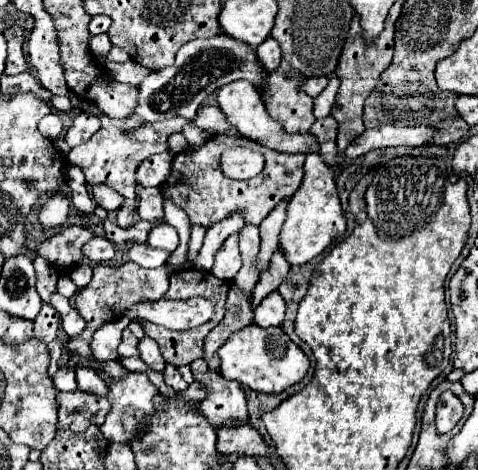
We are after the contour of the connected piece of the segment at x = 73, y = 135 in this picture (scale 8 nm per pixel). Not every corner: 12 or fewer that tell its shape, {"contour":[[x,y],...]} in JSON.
{"contour":[[80,112],[68,128],[64,142],[70,148],[90,140],[100,120]]}

